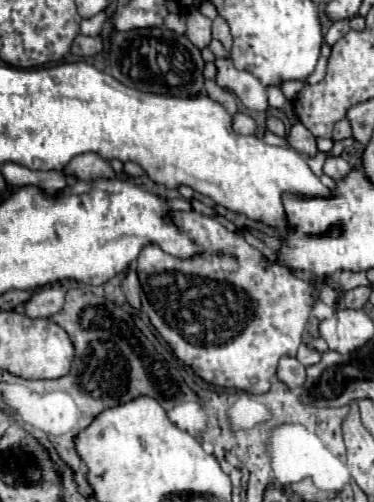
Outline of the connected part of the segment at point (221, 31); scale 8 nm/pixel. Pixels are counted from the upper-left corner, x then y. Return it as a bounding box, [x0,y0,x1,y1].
[213,16,231,50]

